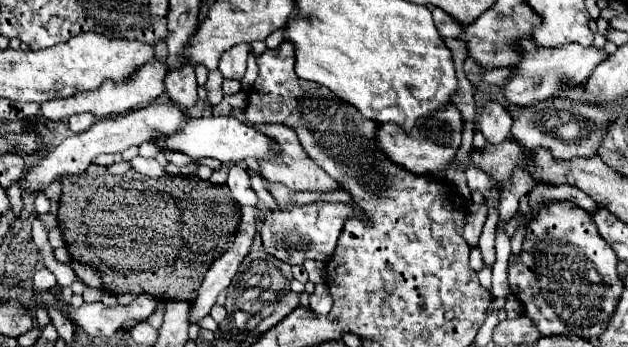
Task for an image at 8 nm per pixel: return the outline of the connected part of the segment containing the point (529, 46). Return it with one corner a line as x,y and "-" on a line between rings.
525,39
519,43
519,51
523,59
515,65
515,75
505,85
505,97
515,105
533,105
537,101
545,101
555,93
565,93
567,89
579,87
591,75
591,71
611,57
605,49
599,47
581,47
579,43
567,43
561,47
541,47
533,43
533,39

